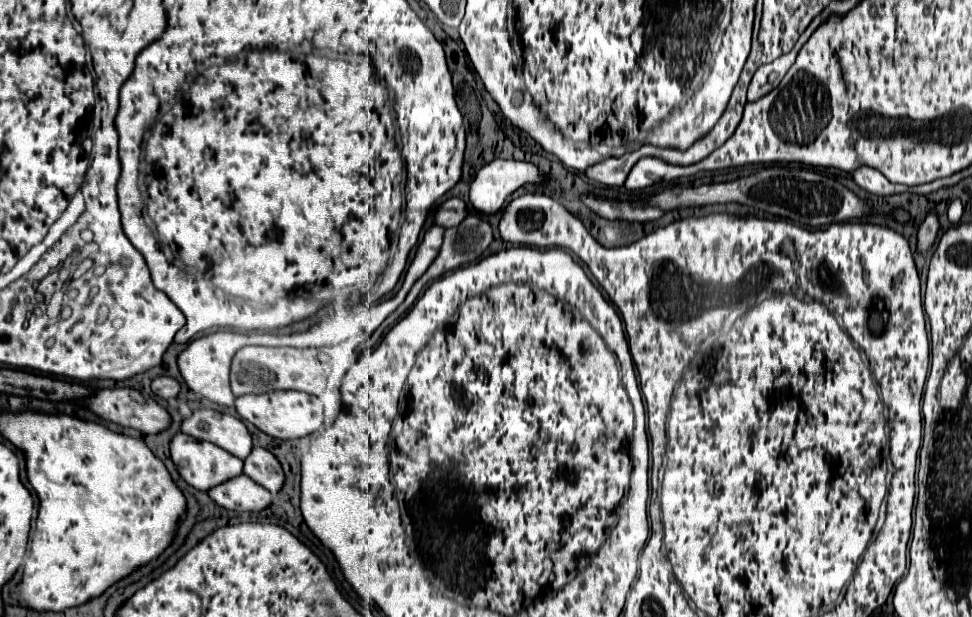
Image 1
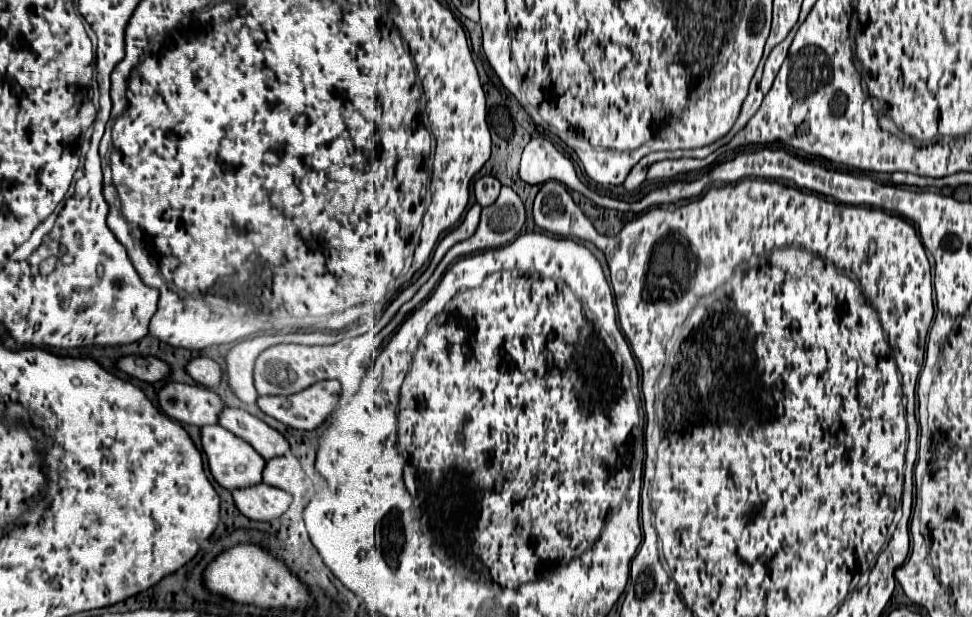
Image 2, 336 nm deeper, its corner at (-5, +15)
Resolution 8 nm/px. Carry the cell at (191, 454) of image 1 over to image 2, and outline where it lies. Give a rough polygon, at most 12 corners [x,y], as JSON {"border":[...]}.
{"border":[[221,425],[201,427],[201,447],[221,487],[261,481],[265,459]]}

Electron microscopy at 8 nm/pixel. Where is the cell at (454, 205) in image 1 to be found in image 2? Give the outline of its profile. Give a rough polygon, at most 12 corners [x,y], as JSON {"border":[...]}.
{"border":[[485,175],[473,185],[475,201],[487,207],[499,197],[499,183]]}

